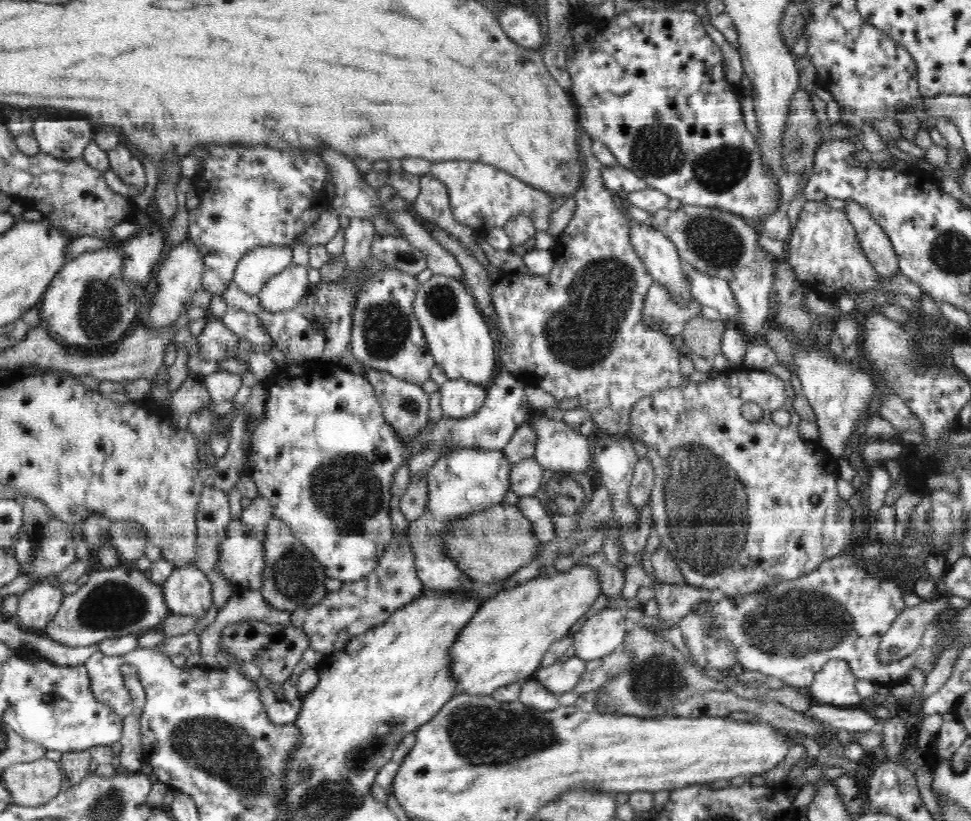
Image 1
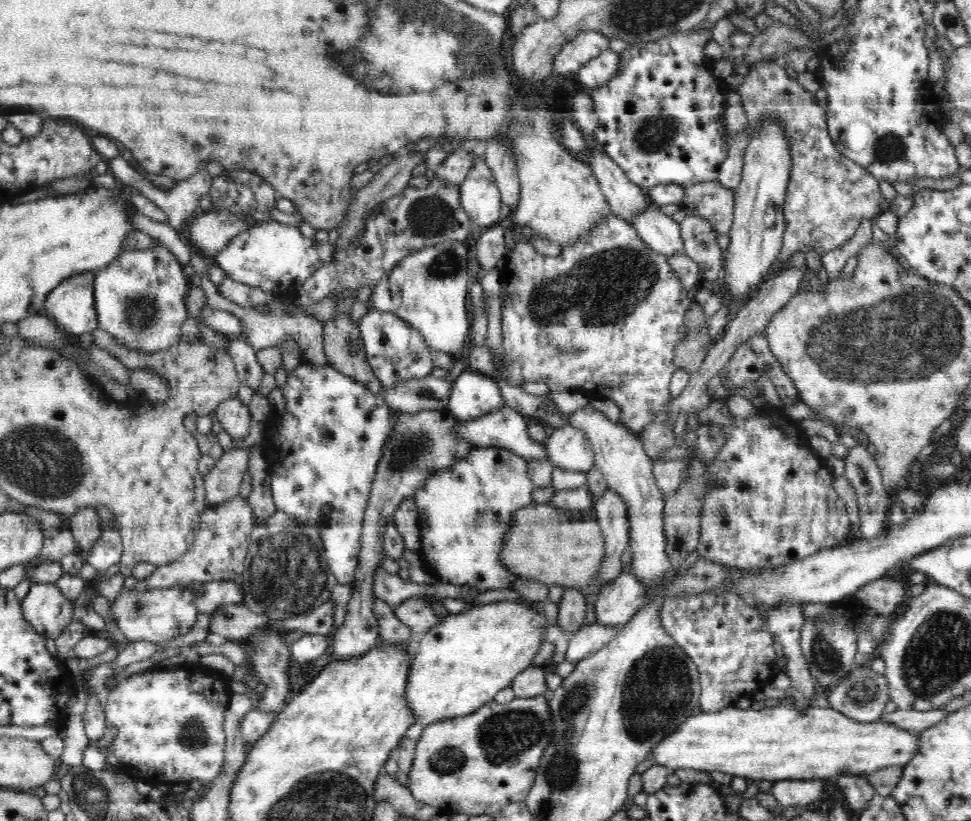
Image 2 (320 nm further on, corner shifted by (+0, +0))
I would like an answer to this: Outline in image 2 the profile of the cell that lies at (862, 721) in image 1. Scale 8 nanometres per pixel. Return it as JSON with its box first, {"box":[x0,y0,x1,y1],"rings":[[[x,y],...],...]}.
{"box":[880,709,951,733],"rings":[[[896,709],[894,712],[882,714],[880,721],[896,724],[900,728],[908,729],[914,733],[920,733],[942,720],[946,720],[951,712],[946,709],[932,709],[929,711],[907,711]]]}

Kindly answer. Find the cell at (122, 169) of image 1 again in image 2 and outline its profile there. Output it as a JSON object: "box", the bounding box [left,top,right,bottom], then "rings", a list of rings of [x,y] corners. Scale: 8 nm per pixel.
{"box":[95,241,191,353],"rings":[[[159,241],[148,250],[122,252],[95,273],[98,329],[112,334],[118,344],[140,353],[155,353],[182,342],[180,332],[189,318],[186,300],[191,286],[182,267],[175,254]]]}

